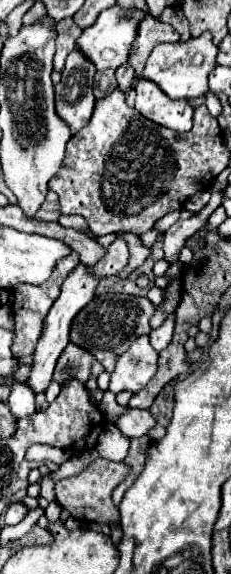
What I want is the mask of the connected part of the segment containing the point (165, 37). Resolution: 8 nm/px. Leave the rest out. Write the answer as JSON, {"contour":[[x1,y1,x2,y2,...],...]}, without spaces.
{"contour":[[145,16,139,22,139,32,135,38,135,44,131,46,129,58,127,62,135,68,137,76,143,72,145,68,145,60,151,54,151,50,161,44,161,42,177,42,179,40,179,32,171,26,171,24,163,24,159,20,155,20,153,16]]}

